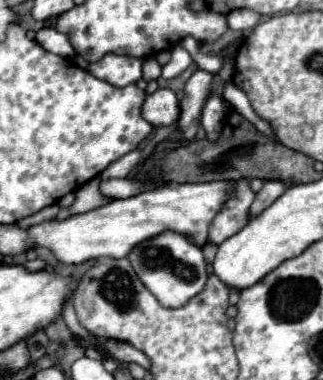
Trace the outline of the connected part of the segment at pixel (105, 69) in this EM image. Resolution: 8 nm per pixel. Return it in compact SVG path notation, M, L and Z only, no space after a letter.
M104 54L104 58L88 64L88 72L114 86L128 86L142 78L142 60L132 56Z

